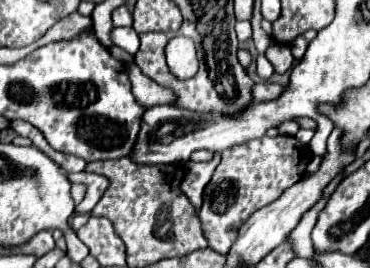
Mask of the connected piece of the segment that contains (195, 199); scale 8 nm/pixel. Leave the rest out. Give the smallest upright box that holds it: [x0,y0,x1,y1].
[181,154,219,210]

